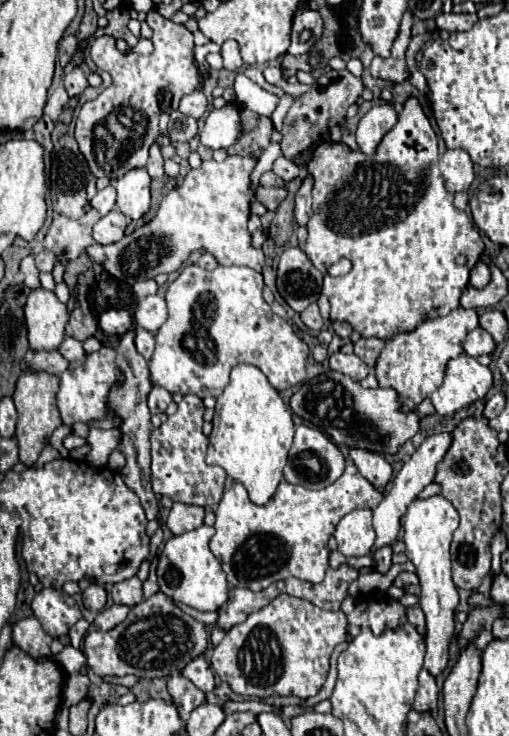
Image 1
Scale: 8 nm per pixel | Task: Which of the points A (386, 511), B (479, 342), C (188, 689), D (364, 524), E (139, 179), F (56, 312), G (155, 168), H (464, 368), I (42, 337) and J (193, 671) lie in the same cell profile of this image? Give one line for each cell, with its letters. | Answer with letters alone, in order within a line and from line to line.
A
B
C
D
E
F I
G
H
J

